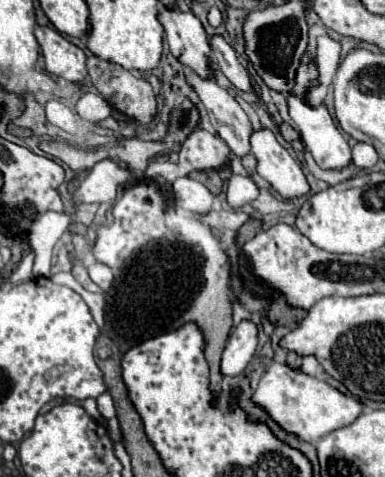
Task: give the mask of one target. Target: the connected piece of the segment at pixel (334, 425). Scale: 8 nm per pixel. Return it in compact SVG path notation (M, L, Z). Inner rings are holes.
M269 362L251 400L259 408L263 408L285 432L295 434L299 440L305 442L317 442L329 432L351 424L363 408L357 400L337 392L327 382L321 382L313 376L303 374L301 370L293 370L287 364L279 362Z

